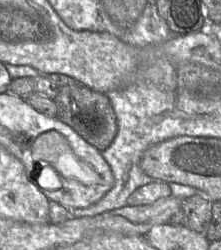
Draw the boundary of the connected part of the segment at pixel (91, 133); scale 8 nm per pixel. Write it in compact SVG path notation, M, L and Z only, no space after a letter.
M75 83L58 87L56 97L56 118L73 129L82 139L100 152L114 140L117 131L117 119L109 97L82 84Z

